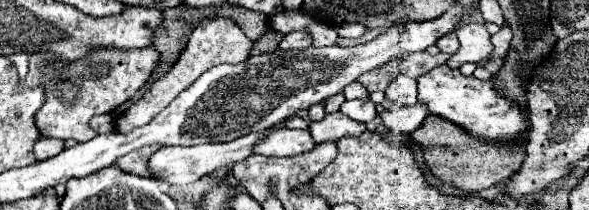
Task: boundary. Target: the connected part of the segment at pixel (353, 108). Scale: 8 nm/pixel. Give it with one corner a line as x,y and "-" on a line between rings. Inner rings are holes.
365,98
365,100
345,100
343,106
341,106
341,112
357,122
373,122
373,118
377,116
377,110
375,110
375,104

